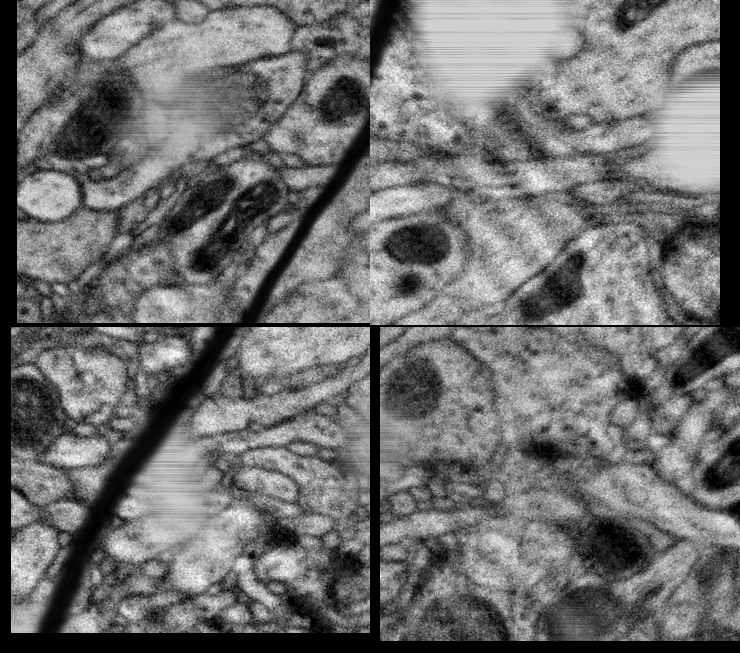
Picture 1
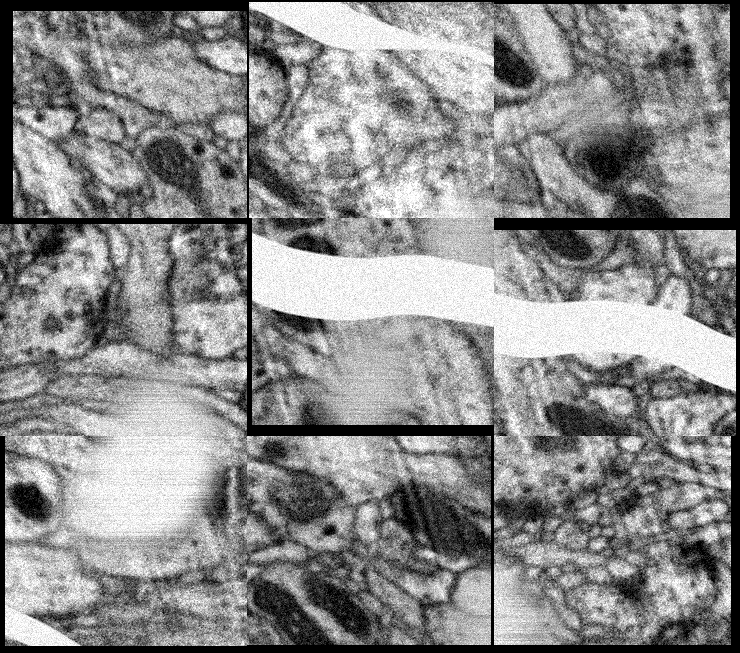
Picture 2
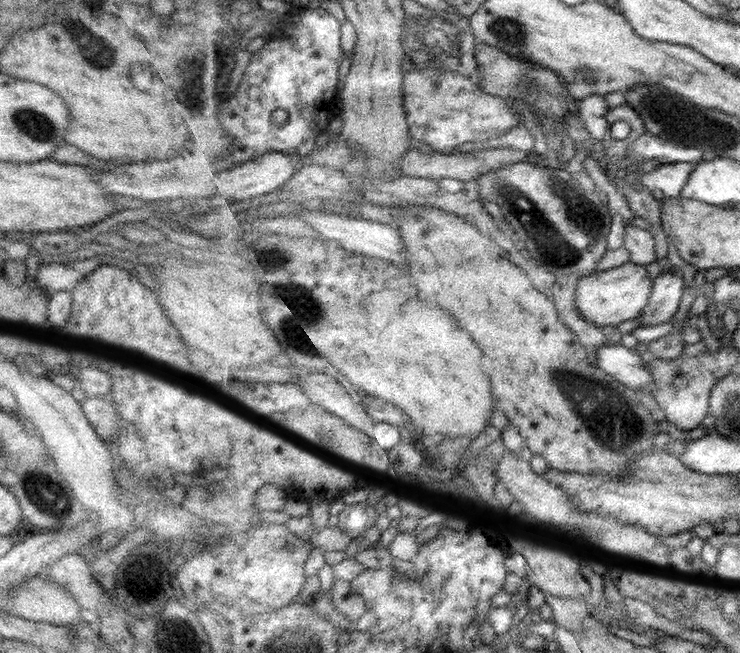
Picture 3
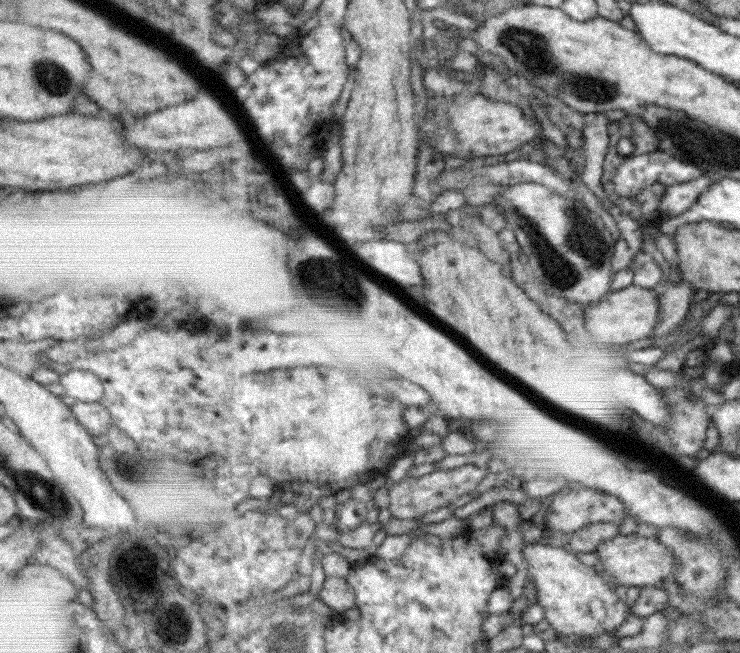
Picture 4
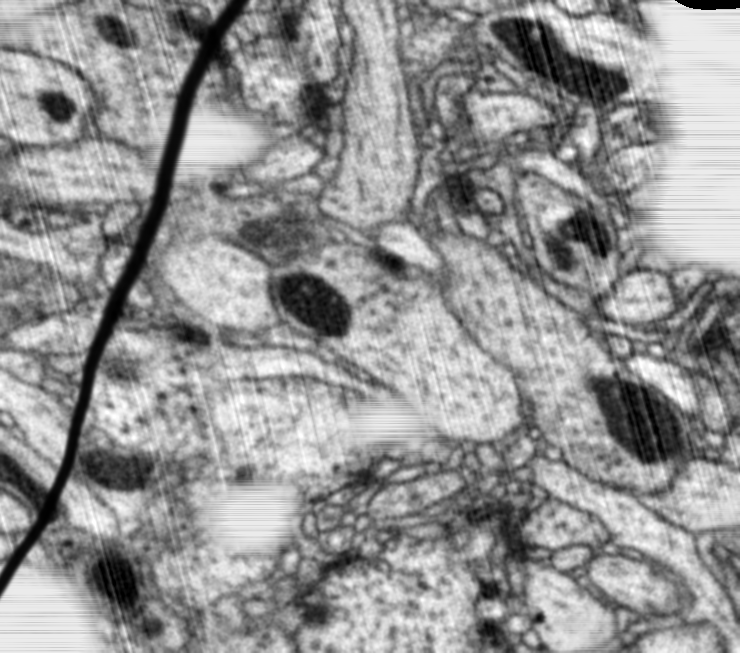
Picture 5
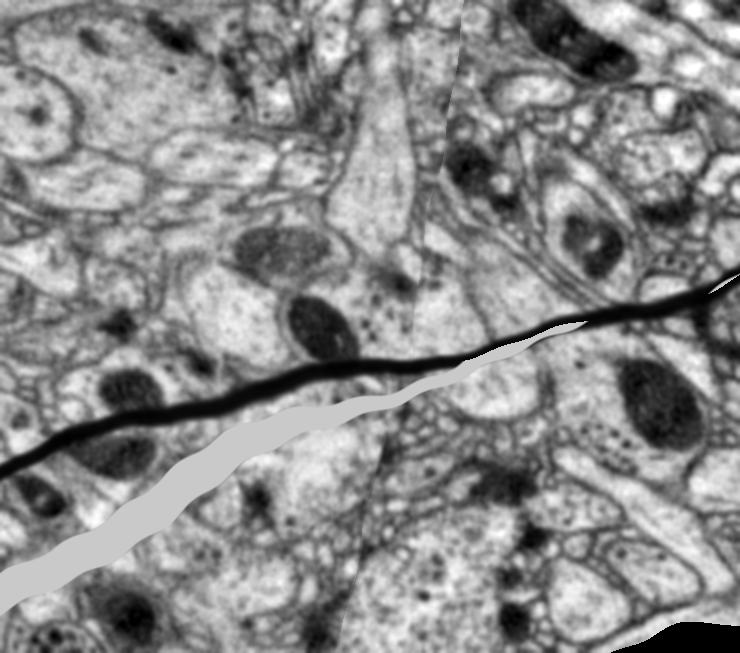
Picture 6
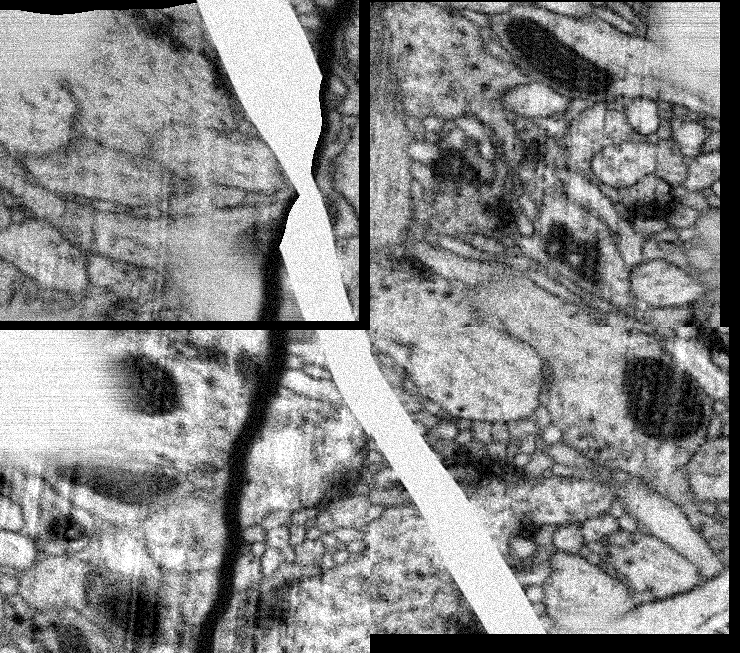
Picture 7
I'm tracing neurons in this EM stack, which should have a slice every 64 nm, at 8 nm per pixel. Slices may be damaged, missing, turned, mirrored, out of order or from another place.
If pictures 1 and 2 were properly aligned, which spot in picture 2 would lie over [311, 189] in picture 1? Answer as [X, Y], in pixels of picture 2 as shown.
[220, 387]

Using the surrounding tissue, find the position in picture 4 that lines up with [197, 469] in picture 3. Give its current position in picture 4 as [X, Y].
[189, 461]

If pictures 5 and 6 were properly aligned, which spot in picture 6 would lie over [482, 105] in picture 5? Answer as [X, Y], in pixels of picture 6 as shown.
[491, 85]

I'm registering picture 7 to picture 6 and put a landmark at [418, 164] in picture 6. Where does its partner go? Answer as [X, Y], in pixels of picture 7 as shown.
[414, 141]

